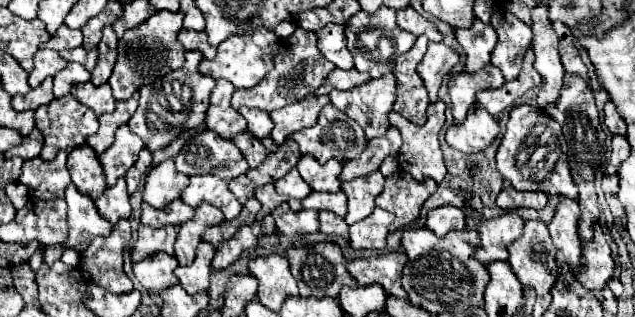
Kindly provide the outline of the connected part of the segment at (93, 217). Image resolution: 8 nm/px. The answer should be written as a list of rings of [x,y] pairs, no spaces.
[[[72,182],[70,186],[66,186],[66,204],[68,204],[68,228],[70,228],[66,248],[84,252],[86,246],[96,236],[112,234],[110,222],[100,218],[96,204],[90,200],[90,196],[80,194]]]

